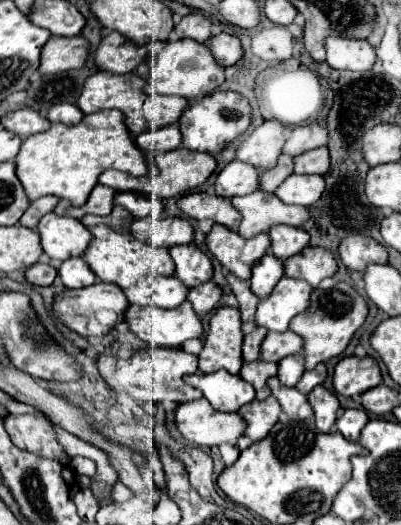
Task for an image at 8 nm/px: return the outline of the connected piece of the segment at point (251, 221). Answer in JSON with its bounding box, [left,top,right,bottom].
[231,190,311,238]

